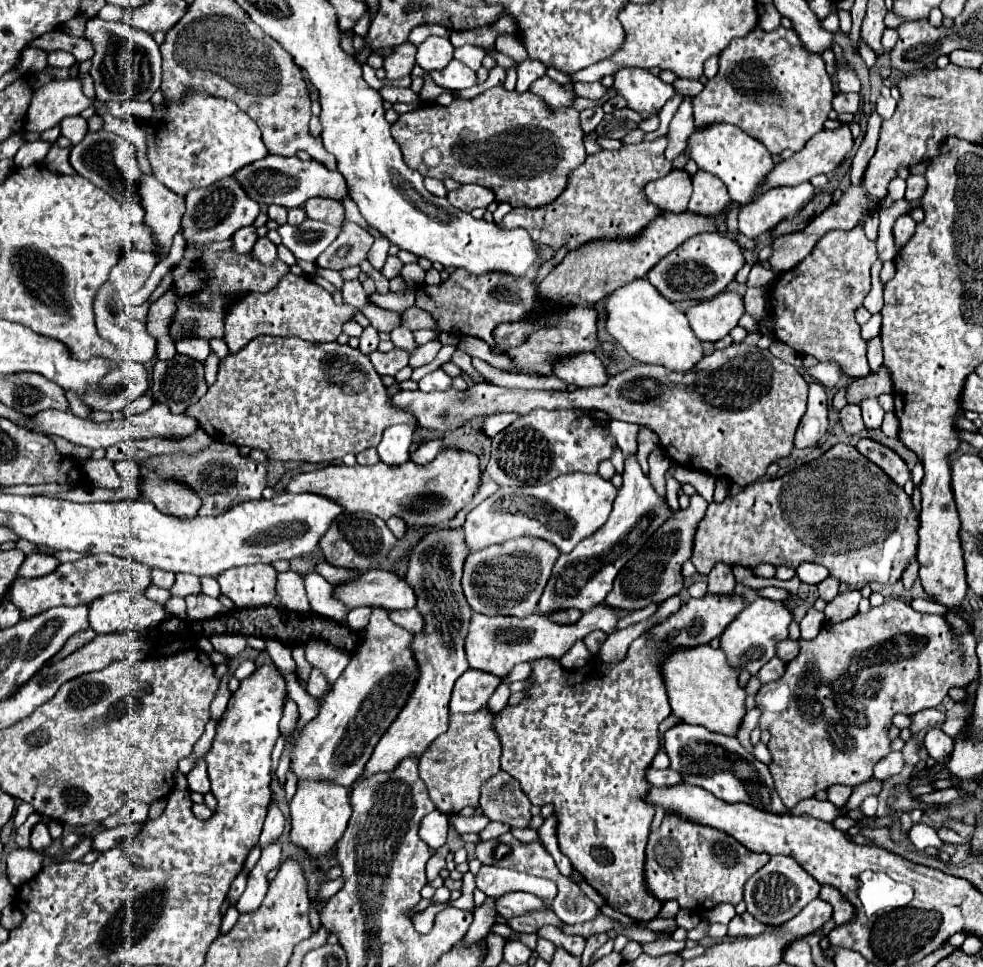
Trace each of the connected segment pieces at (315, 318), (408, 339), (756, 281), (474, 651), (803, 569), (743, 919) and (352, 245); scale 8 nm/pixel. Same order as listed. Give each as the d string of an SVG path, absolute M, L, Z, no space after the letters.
M286 274L280 280L280 284L274 290L270 290L268 294L246 294L228 308L226 320L224 320L226 322L226 340L224 342L228 344L232 354L240 352L256 336L298 336L308 342L334 342L342 334L342 326L348 320L352 320L358 312L360 310L350 304L336 306L336 302L332 300L332 294L328 290L324 290L320 284L312 282L308 276Z
M400 326L400 328L392 330L392 332L390 332L390 336L392 336L394 346L398 346L398 348L402 348L402 350L408 350L410 354L418 348L418 346L416 346L416 342L414 342L412 332L410 332L408 328L404 328L404 326Z
M756 260L756 264L752 266L750 270L750 276L748 276L748 286L758 286L758 288L768 288L774 280L774 272L764 268L760 260Z
M596 606L584 612L582 618L570 626L554 624L550 618L542 614L516 618L516 616L484 616L474 612L466 636L466 660L470 668L484 670L496 676L506 676L518 662L528 662L546 656L562 658L562 654L566 654L568 648L576 640L582 640L588 632L602 630L606 634L612 634L616 626L618 626L616 614L612 614L612 608L606 606Z
M804 562L800 568L796 568L796 574L800 578L800 582L806 584L818 584L828 576L828 570L820 564L812 564L812 562Z
M744 912L742 916L734 916L728 924L728 936L732 938L742 938L742 936L758 936L768 928L768 924L764 922L756 922L756 918L752 918L752 914Z
M344 222L342 228L342 234L316 258L320 268L342 270L348 266L358 266L366 260L374 238L354 222Z

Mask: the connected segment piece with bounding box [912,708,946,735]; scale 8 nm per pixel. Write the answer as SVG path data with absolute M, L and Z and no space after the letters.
M928 708L928 710L922 710L922 712L914 714L912 718L916 720L914 726L912 726L912 734L914 735L918 730L929 729L943 723L946 719L946 712L940 712L936 708Z

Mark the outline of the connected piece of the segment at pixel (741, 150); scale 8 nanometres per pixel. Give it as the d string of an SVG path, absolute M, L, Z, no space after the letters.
M714 124L694 132L688 138L688 148L698 168L718 176L726 184L732 202L738 202L738 204L750 204L756 196L762 194L760 190L762 182L774 166L772 154L768 154L764 144L760 144L740 128L730 124Z

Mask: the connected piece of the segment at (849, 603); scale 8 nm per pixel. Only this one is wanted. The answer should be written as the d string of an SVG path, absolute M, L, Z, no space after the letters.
M846 590L840 592L824 610L826 622L840 622L846 618L852 618L858 612L858 602L860 602L860 592L858 590Z

